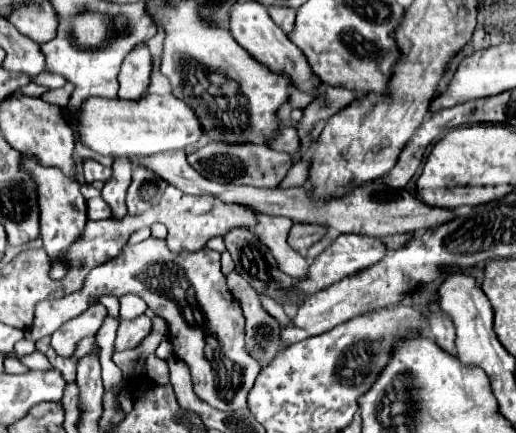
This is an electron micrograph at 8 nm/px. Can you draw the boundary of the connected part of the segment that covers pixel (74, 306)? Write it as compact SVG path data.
M155 237L137 245L127 243L119 257L95 267L85 277L81 291L55 301L41 301L35 309L35 321L27 331L27 339L37 341L53 335L63 323L83 313L93 297L123 297L127 293L139 295L155 315L167 321L173 353L189 367L193 389L201 401L219 411L247 407L247 395L261 365L245 351L245 317L237 299L229 293L227 279L219 265L219 253L209 247L193 253L173 253L163 239Z

